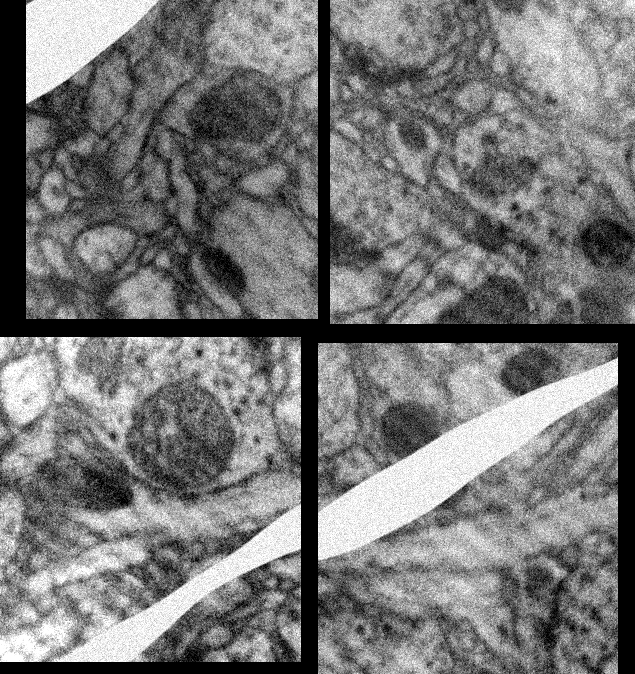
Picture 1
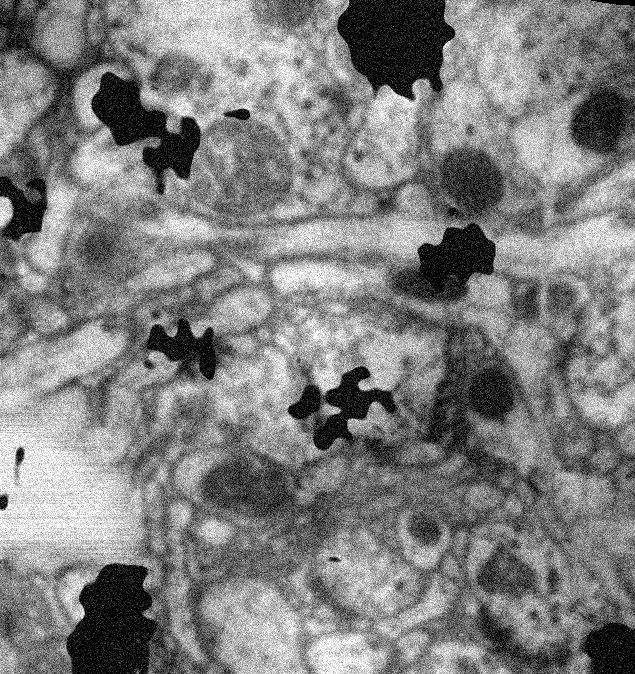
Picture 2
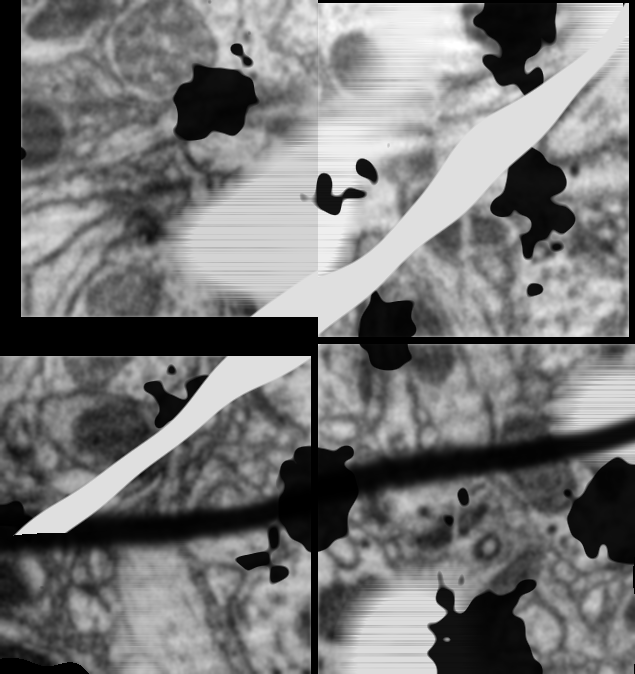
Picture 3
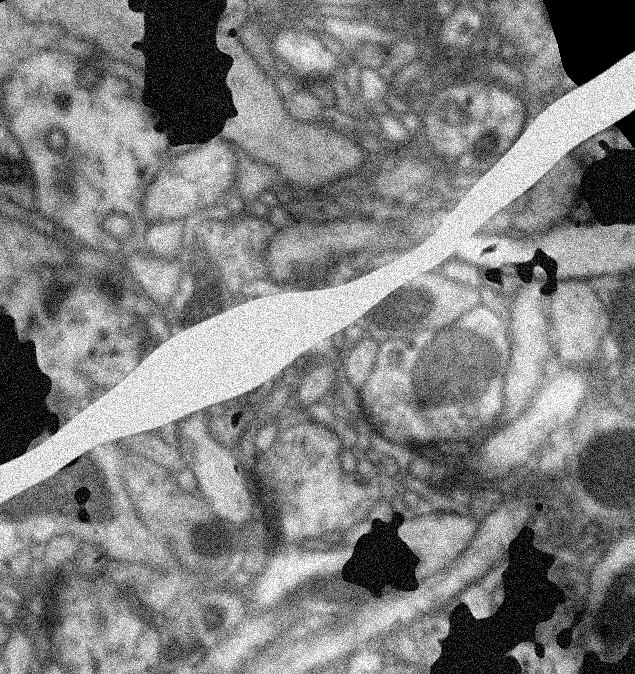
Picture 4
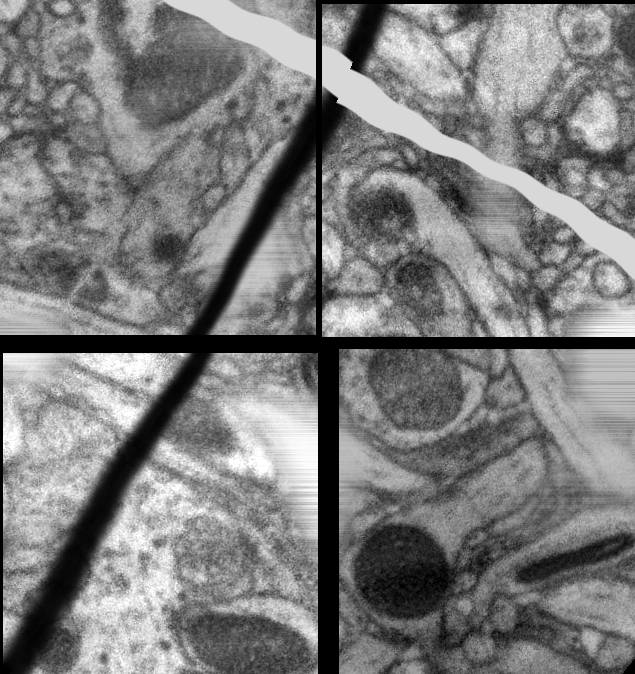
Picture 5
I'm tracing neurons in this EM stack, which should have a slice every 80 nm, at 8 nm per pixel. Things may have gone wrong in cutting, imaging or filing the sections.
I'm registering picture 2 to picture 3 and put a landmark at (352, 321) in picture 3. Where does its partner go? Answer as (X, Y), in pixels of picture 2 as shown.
(428, 379)

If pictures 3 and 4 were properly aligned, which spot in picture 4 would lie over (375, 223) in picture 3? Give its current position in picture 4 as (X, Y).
(252, 582)

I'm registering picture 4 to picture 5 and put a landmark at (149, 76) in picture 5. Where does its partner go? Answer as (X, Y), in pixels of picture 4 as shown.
(53, 484)

